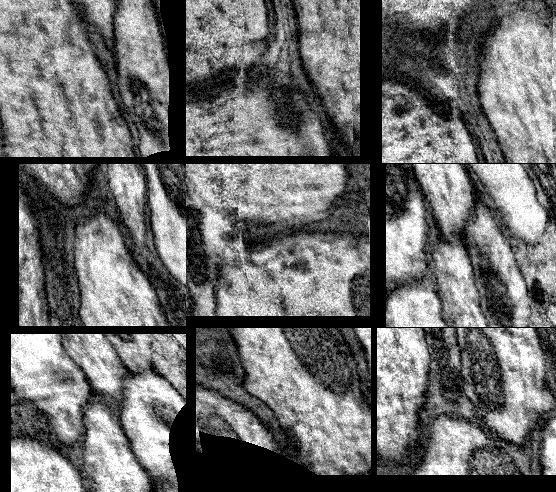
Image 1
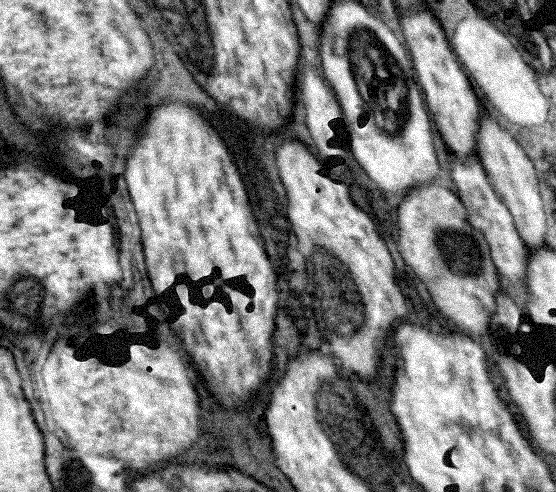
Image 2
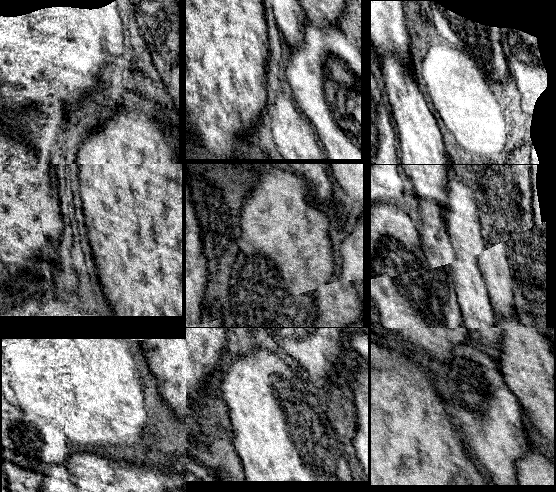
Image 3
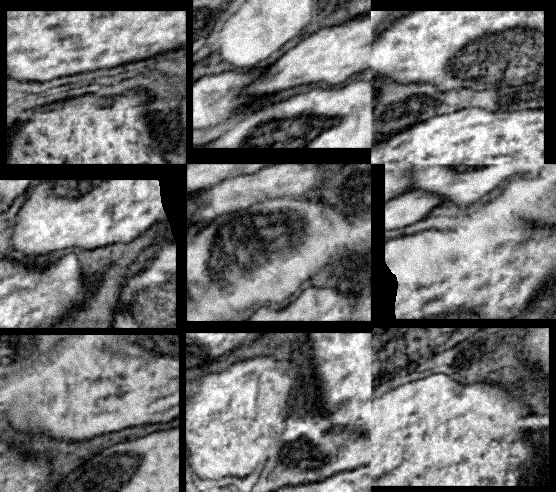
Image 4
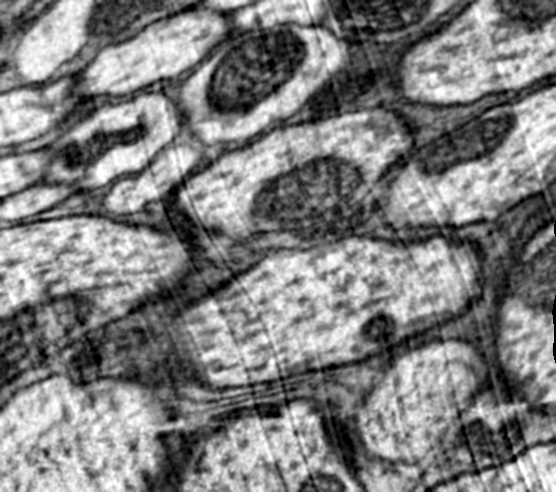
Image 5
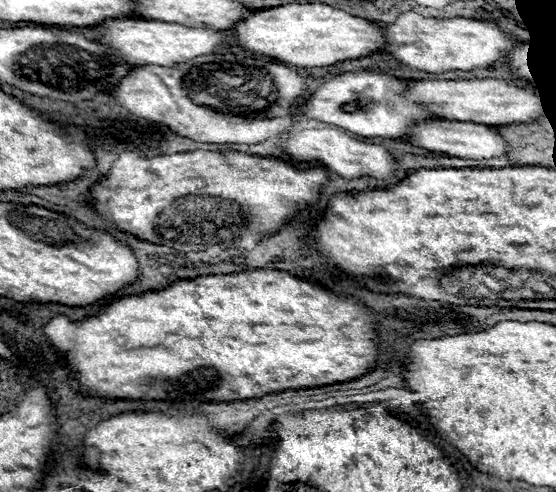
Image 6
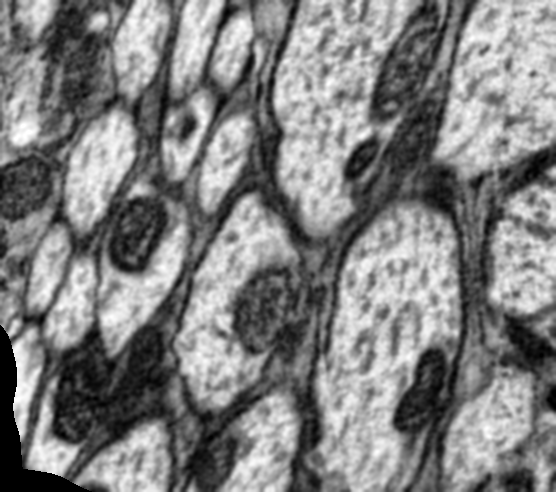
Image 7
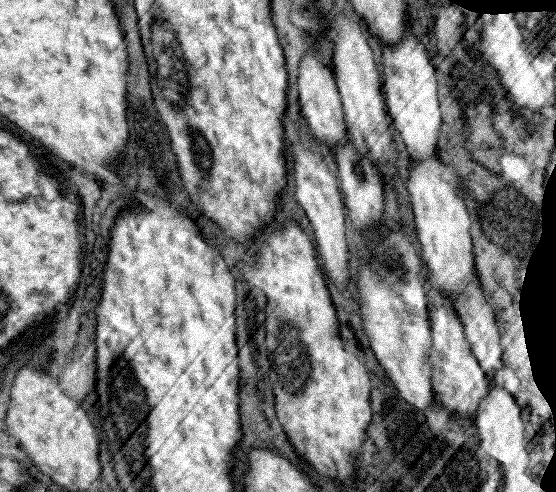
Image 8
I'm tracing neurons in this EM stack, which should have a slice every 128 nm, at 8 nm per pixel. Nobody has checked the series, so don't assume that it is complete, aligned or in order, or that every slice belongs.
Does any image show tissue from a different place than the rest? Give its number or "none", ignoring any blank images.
none

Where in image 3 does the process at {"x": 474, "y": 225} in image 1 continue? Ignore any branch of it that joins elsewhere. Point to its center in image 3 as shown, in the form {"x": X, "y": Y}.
{"x": 463, "y": 226}

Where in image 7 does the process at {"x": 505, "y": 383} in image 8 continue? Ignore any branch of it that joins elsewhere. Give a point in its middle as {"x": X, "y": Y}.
{"x": 16, "y": 325}

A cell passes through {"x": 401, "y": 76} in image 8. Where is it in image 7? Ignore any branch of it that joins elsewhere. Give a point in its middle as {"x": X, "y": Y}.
{"x": 139, "y": 44}

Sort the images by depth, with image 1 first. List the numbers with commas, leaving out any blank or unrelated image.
1, 2, 3, 4, 5, 6, 7, 8

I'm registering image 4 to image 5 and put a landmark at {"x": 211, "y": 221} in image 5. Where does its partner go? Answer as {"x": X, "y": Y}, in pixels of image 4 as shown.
{"x": 418, "y": 67}

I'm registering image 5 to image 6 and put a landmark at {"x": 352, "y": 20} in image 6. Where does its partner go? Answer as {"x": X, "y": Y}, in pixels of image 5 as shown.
{"x": 126, "y": 51}

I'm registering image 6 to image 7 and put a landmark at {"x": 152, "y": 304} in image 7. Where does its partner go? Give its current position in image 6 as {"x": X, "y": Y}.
{"x": 166, "y": 122}

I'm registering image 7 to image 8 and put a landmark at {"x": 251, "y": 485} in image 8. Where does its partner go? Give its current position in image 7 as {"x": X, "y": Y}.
{"x": 285, "y": 447}

